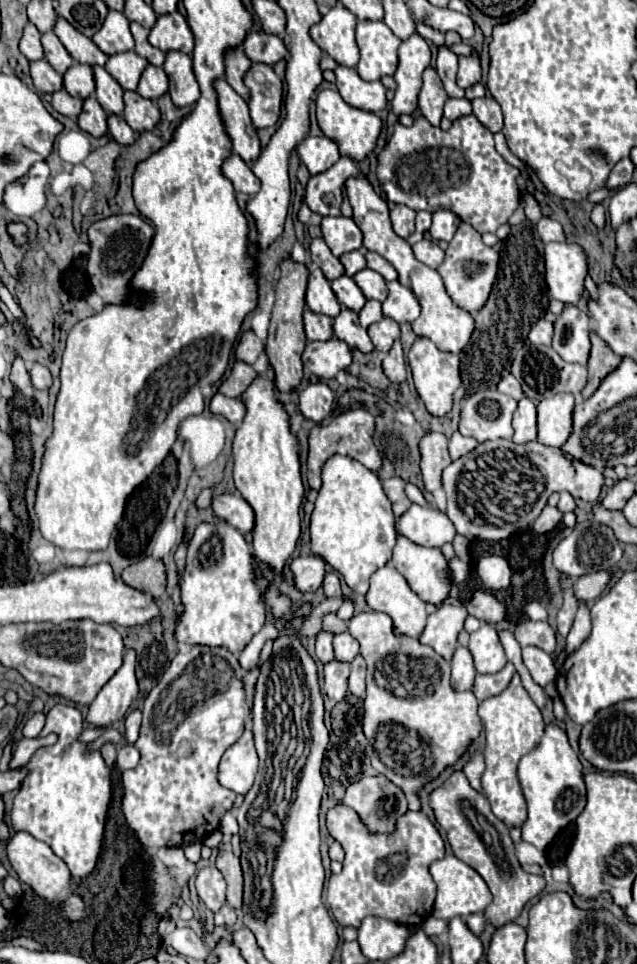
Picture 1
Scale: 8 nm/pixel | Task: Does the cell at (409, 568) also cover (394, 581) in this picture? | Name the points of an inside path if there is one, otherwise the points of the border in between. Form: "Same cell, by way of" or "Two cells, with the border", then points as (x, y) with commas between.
Two cells, with the border (390, 562), (406, 578), (410, 588), (426, 603)

